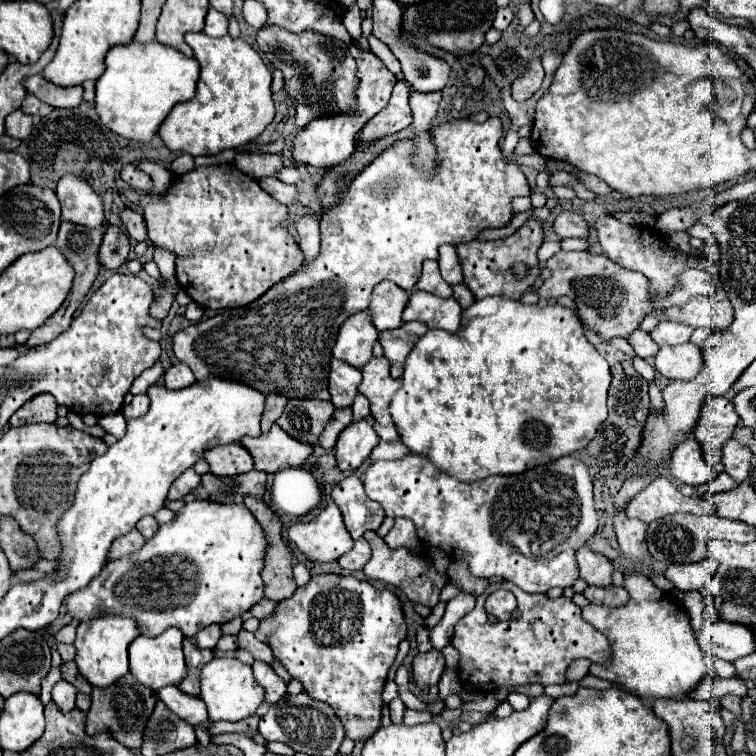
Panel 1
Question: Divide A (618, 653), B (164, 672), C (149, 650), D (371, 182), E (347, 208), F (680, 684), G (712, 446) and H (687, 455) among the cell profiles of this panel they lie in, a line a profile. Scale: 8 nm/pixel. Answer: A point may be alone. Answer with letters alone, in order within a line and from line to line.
A F
B C
D E
G
H

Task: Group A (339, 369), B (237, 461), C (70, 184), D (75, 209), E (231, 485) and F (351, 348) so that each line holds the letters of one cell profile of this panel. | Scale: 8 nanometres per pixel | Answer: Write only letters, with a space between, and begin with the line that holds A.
A
B
C D
E
F

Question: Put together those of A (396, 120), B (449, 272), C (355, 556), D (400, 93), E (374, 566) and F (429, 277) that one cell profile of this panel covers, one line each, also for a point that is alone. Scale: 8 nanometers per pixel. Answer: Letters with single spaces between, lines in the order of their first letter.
A D
B
C
E
F

